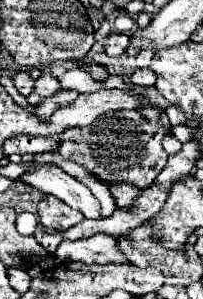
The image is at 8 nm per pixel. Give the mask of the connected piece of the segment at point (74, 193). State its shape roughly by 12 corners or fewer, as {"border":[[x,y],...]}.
{"border":[[33,163],[21,181],[99,219],[93,193],[57,165]]}

